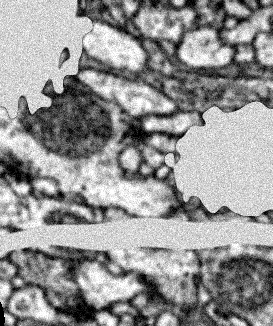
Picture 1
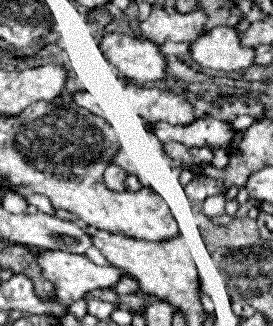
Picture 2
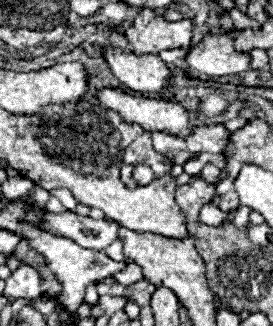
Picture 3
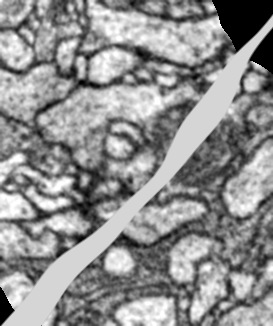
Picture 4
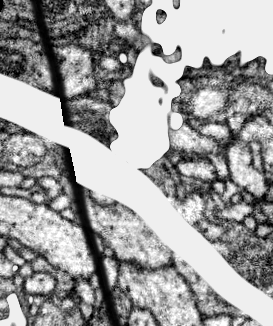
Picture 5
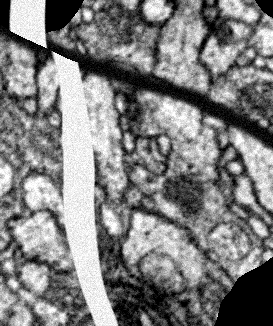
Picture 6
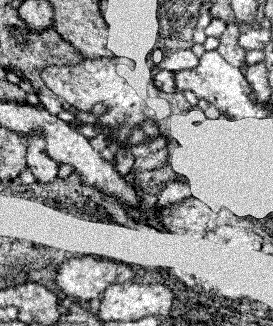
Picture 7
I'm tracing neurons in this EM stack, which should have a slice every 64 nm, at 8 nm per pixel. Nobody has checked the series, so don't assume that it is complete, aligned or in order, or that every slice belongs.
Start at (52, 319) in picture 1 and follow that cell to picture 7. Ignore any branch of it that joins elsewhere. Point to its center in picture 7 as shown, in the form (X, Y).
(256, 38)

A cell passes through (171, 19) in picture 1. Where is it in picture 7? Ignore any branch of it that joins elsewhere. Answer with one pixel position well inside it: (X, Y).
(129, 301)

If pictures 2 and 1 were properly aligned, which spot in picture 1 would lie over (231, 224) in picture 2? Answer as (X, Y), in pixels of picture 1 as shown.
(225, 216)

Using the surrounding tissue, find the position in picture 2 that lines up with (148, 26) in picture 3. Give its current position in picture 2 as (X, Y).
(158, 19)

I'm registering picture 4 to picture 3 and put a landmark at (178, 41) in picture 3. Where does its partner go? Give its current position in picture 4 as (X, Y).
(192, 304)

